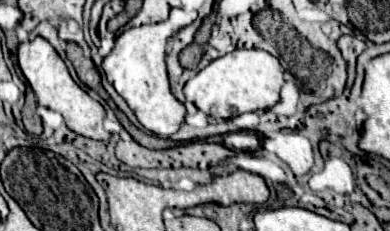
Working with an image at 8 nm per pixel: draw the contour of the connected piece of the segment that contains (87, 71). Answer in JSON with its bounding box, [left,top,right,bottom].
[66,42,106,92]

